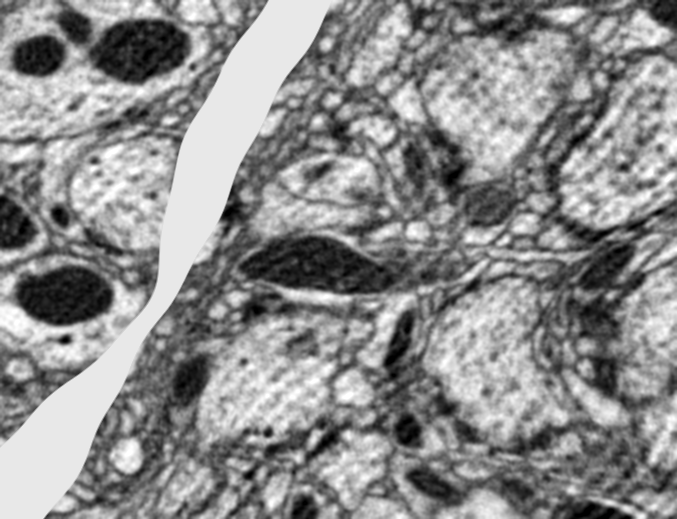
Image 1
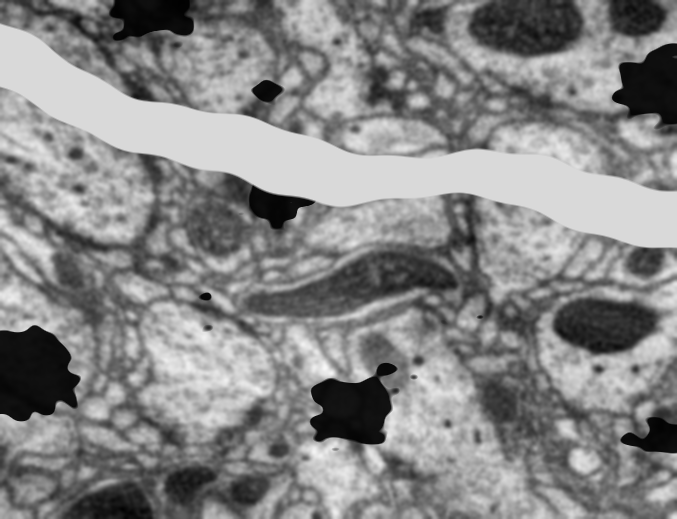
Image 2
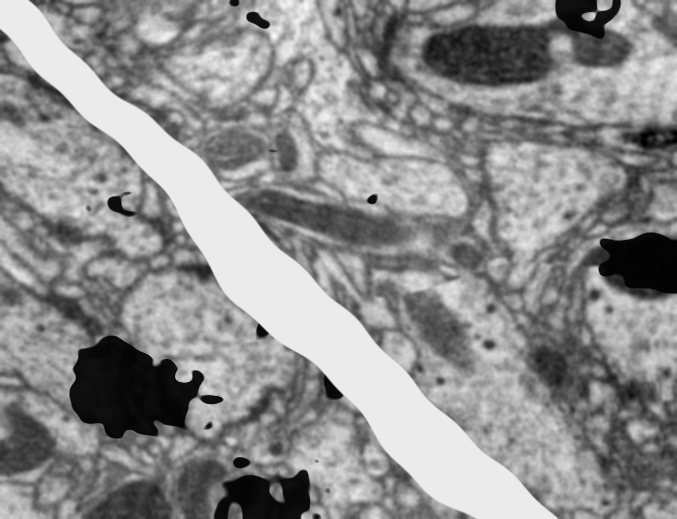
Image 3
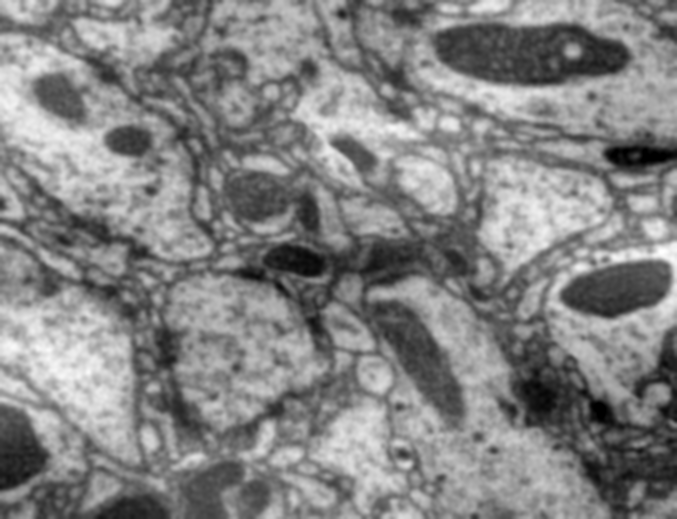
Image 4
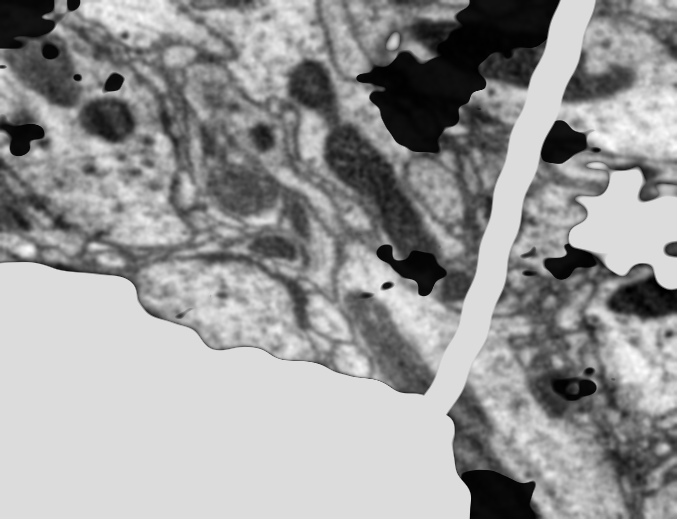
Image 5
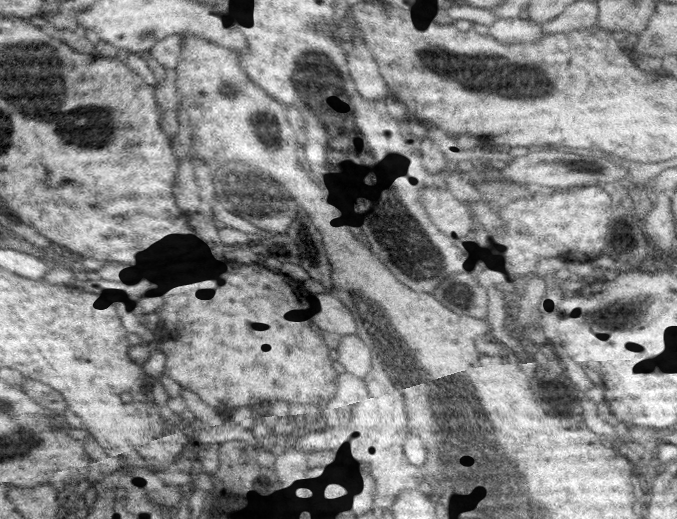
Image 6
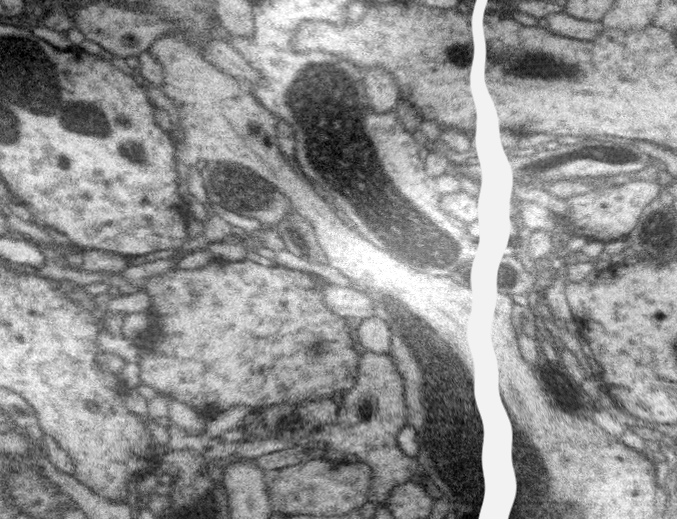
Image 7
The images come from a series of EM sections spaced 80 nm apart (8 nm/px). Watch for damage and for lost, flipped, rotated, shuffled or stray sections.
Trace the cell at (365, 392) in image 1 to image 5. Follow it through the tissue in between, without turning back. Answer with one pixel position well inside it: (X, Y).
(353, 365)

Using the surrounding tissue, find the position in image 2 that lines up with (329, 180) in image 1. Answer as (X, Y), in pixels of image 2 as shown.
(378, 143)

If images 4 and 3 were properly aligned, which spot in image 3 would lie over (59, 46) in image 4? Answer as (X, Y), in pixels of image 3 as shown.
(5, 67)

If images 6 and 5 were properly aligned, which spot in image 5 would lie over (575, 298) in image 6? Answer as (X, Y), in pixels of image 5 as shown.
(617, 282)

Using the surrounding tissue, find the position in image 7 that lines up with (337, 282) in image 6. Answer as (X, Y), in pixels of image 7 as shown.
(337, 272)

